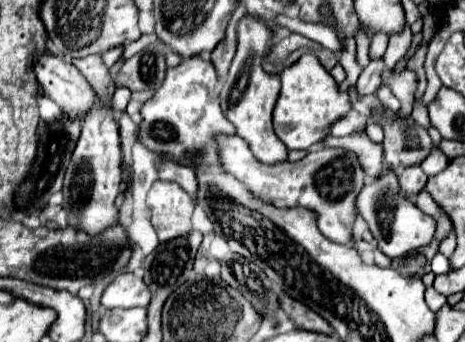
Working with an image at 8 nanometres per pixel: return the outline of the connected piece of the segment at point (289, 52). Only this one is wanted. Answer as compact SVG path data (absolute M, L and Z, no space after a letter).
M292 33L284 39L280 39L272 51L270 51L270 57L266 57L264 61L264 67L270 71L270 73L280 73L282 69L286 69L288 65L294 65L300 55L304 53L312 53L320 59L320 63L330 71L336 63L338 63L338 57L336 53L332 53L330 49L322 47L320 43L312 41L312 39L306 39L304 35L298 35L298 33Z

